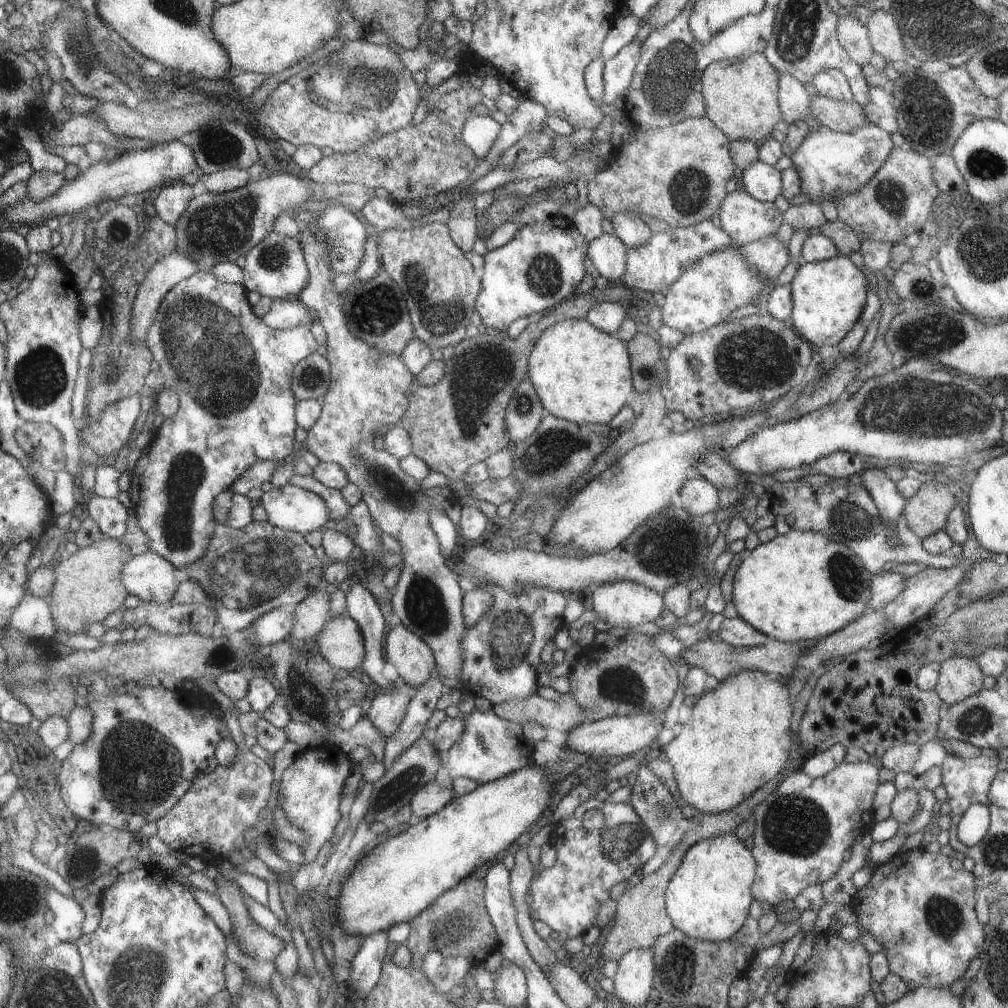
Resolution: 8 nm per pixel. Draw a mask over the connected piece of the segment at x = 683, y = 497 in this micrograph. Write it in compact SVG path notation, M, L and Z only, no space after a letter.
M692 476L673 498L672 504L684 508L695 517L702 517L718 506L718 489L705 478Z

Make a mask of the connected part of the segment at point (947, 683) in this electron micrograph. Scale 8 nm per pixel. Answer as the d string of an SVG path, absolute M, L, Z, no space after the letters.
M950 657L941 662L934 690L946 704L953 705L982 689L983 680L984 674L975 659Z

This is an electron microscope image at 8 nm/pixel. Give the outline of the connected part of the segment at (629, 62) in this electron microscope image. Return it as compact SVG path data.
M638 39L629 42L611 59L606 59L603 68L603 97L595 101L598 106L613 104L630 86L634 67L638 64L642 45Z

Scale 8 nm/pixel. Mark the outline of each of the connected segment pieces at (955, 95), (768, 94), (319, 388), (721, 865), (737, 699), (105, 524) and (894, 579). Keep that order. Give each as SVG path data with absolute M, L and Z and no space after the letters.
M911 66L904 74L889 82L893 106L898 112L898 128L906 140L906 148L934 160L950 151L964 128L978 119L997 119L996 99L980 94L972 78L962 67L951 67L944 72L926 72Z
M763 52L737 61L720 59L703 70L705 116L731 140L730 156L734 164L742 170L759 159L758 145L771 137L774 126L781 120L778 74Z
M316 351L302 360L294 371L294 392L300 402L306 399L325 400L333 379L333 367L328 356Z
M733 833L700 840L684 854L682 864L666 888L666 914L671 918L674 928L690 938L704 940L704 942L728 940L742 928L749 918L749 909L754 902L751 894L754 876L756 876L756 860L754 860L751 850L746 847L745 842L740 842Z
M741 670L721 680L716 688L710 689L698 700L698 702L695 702L689 719L682 725L680 734L675 736L662 751L668 764L670 764L670 768L673 770L674 779L682 800L700 814L722 814L739 806L744 800L747 800L754 794L754 792L763 788L767 782L770 782L778 775L787 765L788 759L790 758L790 748L792 748L793 743L793 734L790 731L790 718L792 718L792 701L790 699L788 688L777 679L771 679L766 673L760 671Z
M94 495L88 500L90 516L96 520L106 537L121 539L128 530L132 509L127 508L118 497Z
M886 572L886 574L874 575L869 586L869 610L882 610L903 593L908 580L909 578L901 573Z

